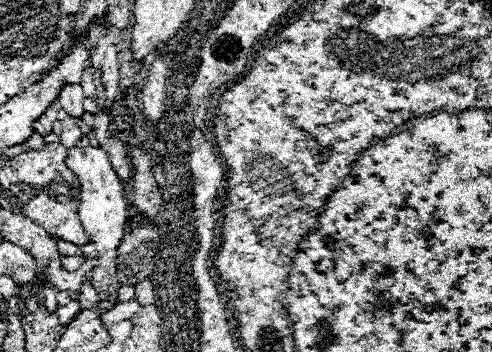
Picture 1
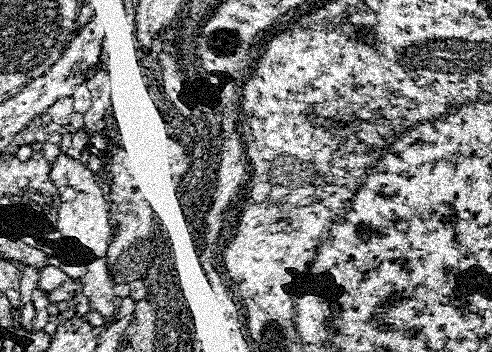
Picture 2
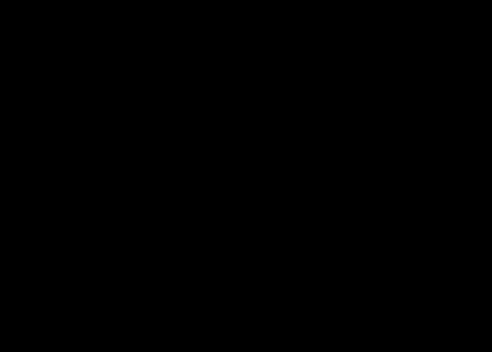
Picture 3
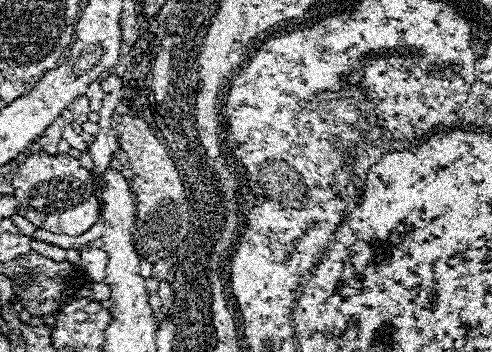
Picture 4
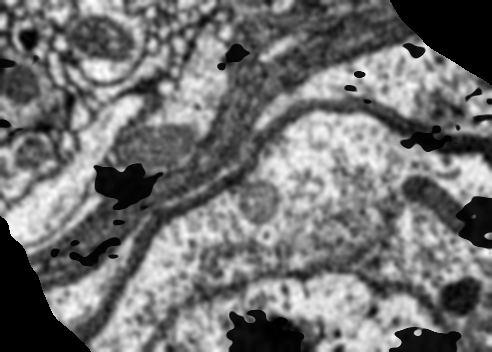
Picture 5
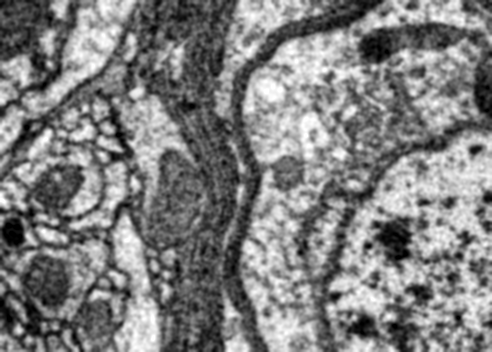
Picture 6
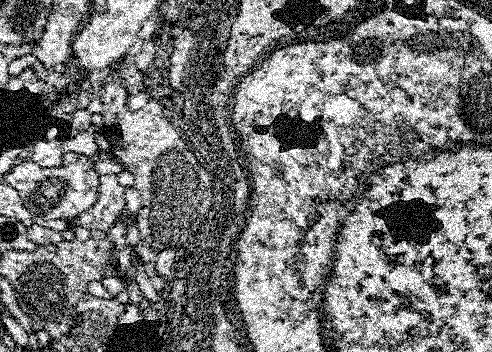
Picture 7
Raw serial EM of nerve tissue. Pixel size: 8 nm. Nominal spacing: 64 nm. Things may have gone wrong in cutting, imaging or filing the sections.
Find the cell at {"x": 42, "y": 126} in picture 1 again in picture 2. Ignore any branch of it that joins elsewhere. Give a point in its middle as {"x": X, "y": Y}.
{"x": 27, "y": 136}

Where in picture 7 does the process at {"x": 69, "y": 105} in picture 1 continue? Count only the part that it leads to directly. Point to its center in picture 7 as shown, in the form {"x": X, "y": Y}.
{"x": 81, "y": 119}

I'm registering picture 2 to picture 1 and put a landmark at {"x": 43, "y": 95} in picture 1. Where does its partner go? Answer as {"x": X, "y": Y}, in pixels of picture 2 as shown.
{"x": 30, "y": 103}

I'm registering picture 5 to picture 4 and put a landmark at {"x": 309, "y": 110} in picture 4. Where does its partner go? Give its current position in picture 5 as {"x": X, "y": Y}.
{"x": 332, "y": 187}

